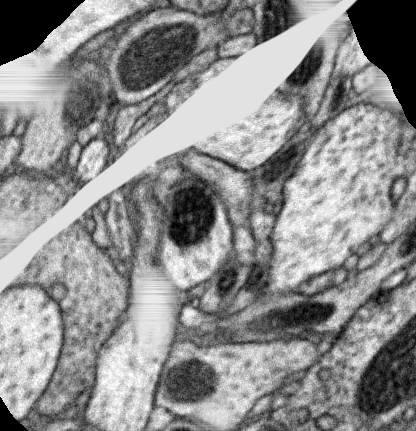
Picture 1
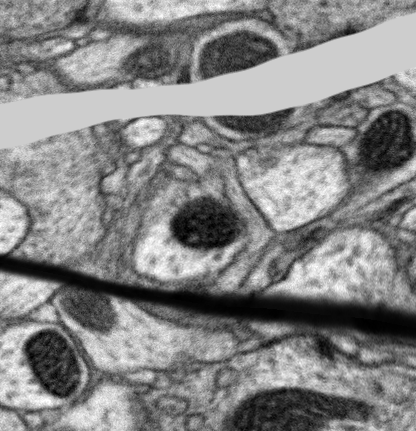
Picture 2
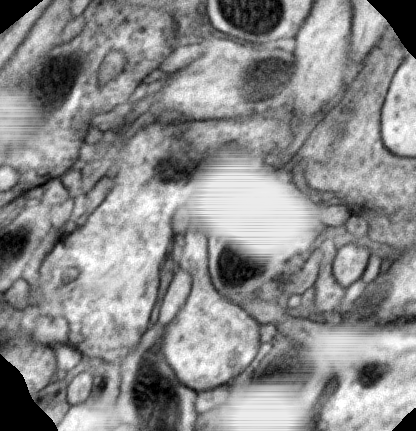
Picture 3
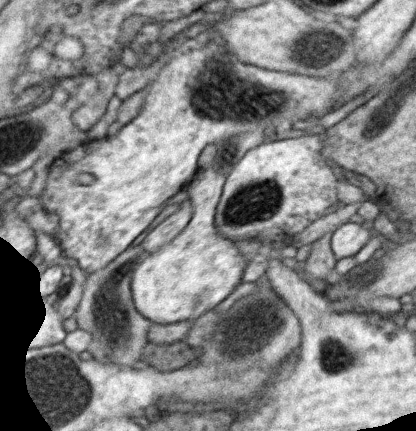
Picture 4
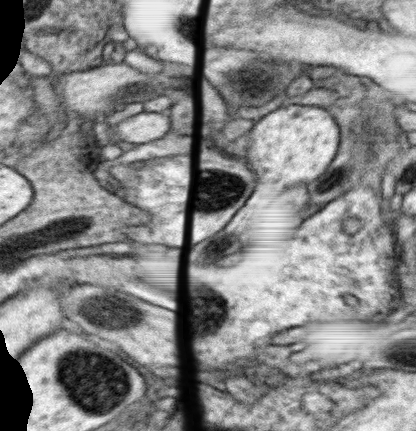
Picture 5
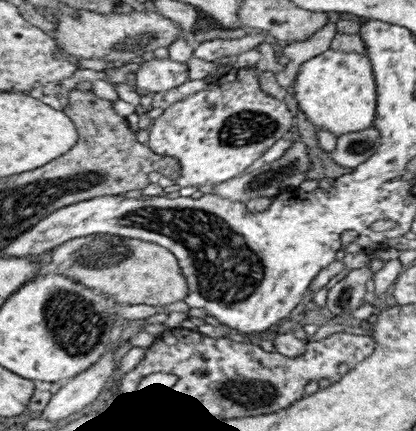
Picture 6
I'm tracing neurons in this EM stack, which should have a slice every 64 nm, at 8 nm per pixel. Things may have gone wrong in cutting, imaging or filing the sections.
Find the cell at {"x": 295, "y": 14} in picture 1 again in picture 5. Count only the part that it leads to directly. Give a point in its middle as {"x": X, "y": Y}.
{"x": 368, "y": 135}

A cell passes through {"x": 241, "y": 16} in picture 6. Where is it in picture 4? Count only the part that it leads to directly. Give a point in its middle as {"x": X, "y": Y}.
{"x": 261, "y": 328}

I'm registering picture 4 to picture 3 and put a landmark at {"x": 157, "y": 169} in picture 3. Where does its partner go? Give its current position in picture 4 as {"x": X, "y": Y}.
{"x": 196, "y": 99}

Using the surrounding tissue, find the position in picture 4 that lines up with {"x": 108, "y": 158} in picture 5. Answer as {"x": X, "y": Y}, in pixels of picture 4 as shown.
{"x": 369, "y": 203}

